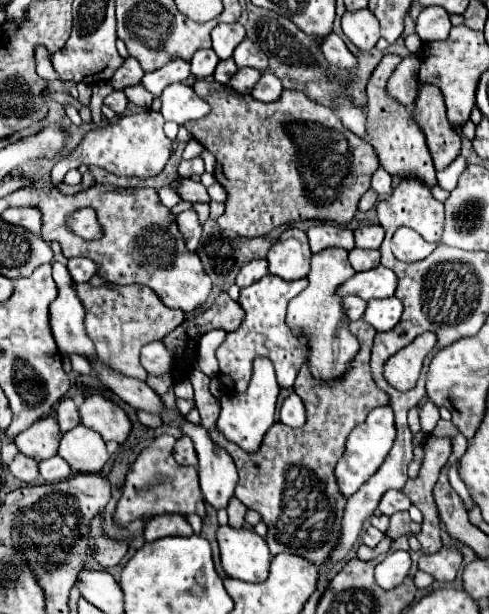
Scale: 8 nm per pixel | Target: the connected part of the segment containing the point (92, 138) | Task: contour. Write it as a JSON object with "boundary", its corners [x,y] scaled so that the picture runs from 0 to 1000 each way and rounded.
{"boundary":[[[292,181],[292,184],[276,184],[276,187],[252,187],[235,197],[227,197],[223,204],[211,204],[207,207],[194,207],[190,213],[182,213],[174,220],[174,226],[162,233],[162,239],[149,246],[145,256],[133,256],[125,262],[112,265],[112,272],[104,277],[104,298],[108,303],[115,303],[129,295],[135,282],[145,275],[160,275],[166,269],[198,269],[231,285],[247,285],[247,288],[288,288],[288,292],[305,292],[305,288],[317,288],[325,285],[342,262],[350,259],[350,246],[354,246],[354,233],[346,223],[337,223],[333,217],[333,191],[317,181]]]}

